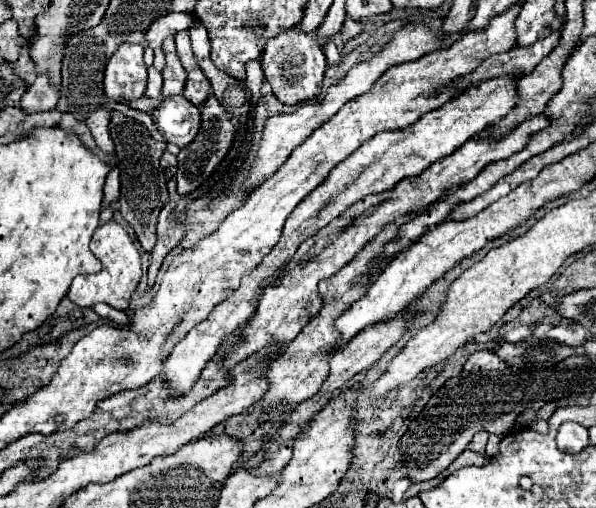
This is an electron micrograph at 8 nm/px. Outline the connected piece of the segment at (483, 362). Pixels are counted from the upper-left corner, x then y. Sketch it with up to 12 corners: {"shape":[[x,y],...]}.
{"shape":[[476,351],[464,363],[465,372],[508,367],[492,351]]}

